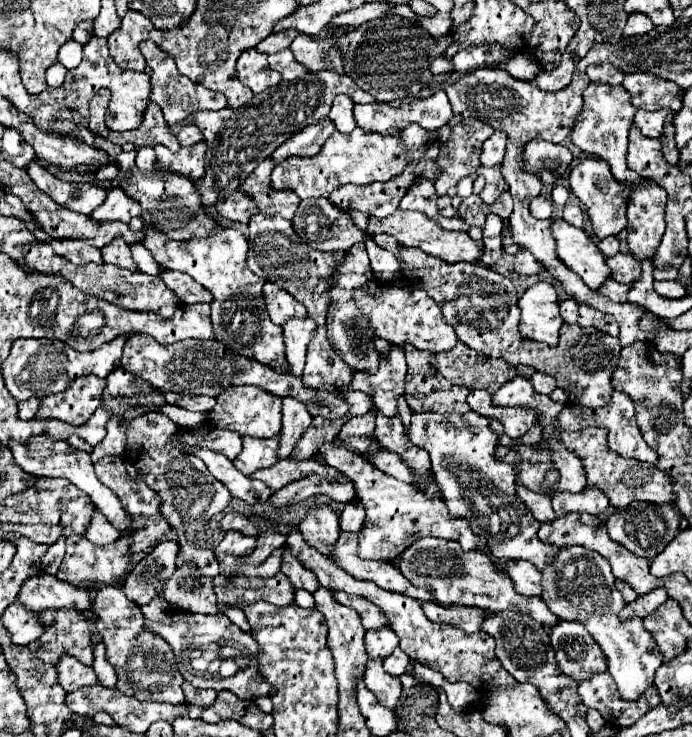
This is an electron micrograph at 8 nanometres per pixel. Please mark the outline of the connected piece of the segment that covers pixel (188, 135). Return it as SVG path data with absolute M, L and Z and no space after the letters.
M184 124L184 126L178 130L176 138L178 138L178 142L180 142L182 146L192 146L192 144L196 144L196 142L202 140L202 132L200 132L200 128L196 128L196 124L194 124L194 126L192 126L192 124Z

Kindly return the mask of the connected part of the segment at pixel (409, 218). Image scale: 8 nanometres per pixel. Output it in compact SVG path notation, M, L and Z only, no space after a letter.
M350 210L350 216L352 220L356 222L356 226L360 230L368 230L372 232L372 226L380 226L380 230L384 230L386 234L394 236L402 246L414 246L414 248L420 248L422 252L430 254L430 256L436 256L444 262L450 262L450 264L456 264L456 262L468 262L468 264L476 264L480 266L480 256L484 254L484 244L478 242L478 240L472 240L466 232L448 232L448 230L442 230L436 226L436 222L432 222L428 216L420 214L420 212L408 212L408 210L396 210L394 214L390 214L388 218L382 218L382 220L376 220L372 216L366 216L358 210Z

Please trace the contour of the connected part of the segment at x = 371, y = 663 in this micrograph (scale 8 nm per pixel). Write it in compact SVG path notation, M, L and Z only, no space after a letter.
M368 658L366 662L366 672L364 672L364 684L366 688L378 698L378 702L382 706L388 706L394 710L398 698L400 698L400 690L402 684L396 676L386 674L386 670L382 668L382 660L380 658Z

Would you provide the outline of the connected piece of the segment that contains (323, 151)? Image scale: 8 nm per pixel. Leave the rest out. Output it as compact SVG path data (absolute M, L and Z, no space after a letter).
M454 114L452 120L440 130L426 130L420 124L412 122L406 130L400 130L400 134L394 134L394 136L366 132L360 126L356 126L352 134L342 134L336 130L324 142L318 154L296 156L296 158L290 156L284 162L280 162L272 172L272 186L276 190L290 188L304 200L304 198L318 198L318 196L328 198L330 192L342 184L368 186L372 182L386 182L396 174L400 174L400 170L404 170L404 166L410 162L436 160L438 148L452 138L452 128L460 122L462 122L460 114Z

